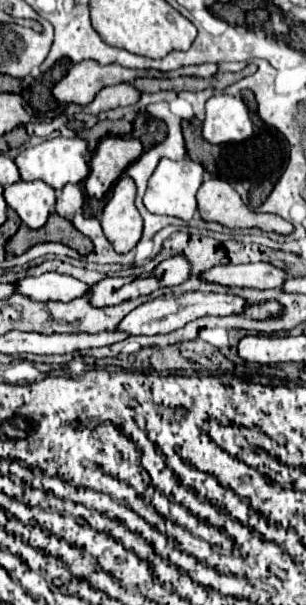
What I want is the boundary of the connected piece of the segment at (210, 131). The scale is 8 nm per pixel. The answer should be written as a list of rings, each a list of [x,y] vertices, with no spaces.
[[[216,94],[206,102],[206,120],[202,134],[210,144],[228,144],[250,138],[254,125],[242,98]]]

